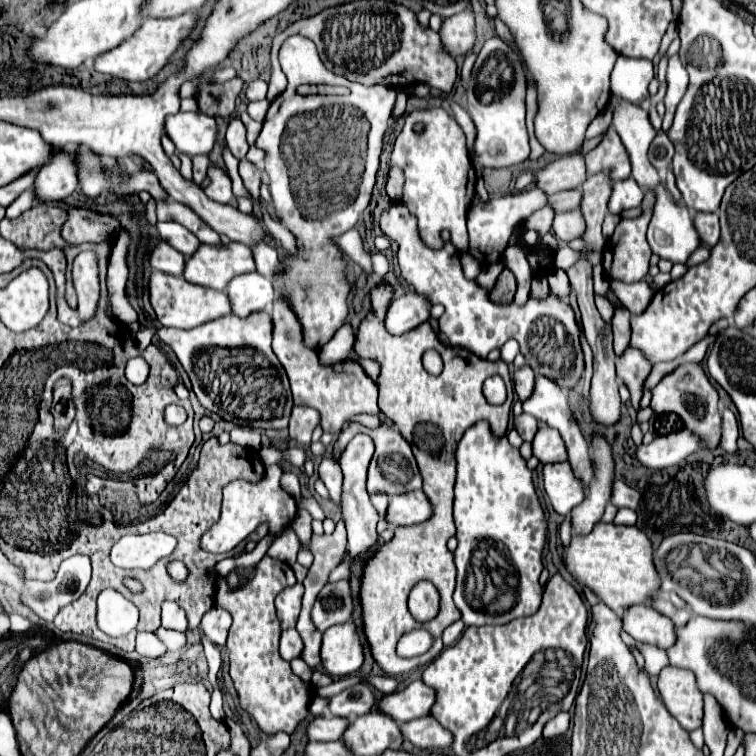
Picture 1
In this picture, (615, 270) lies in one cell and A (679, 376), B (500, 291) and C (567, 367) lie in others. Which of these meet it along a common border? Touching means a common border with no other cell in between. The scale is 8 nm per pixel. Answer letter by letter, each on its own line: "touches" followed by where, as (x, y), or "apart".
A: apart
B: apart
C: apart

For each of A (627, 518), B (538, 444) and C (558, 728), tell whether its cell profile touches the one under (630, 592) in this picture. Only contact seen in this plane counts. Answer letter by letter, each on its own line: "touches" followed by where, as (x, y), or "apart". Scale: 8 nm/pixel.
A: touches (622, 525)
B: apart
C: apart

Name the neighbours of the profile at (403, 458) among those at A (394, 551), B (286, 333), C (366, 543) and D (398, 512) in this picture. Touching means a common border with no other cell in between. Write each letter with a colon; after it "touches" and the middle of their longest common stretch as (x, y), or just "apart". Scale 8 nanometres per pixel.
A: touches (409, 446)
B: touches (343, 427)
C: touches (371, 457)
D: touches (405, 491)

